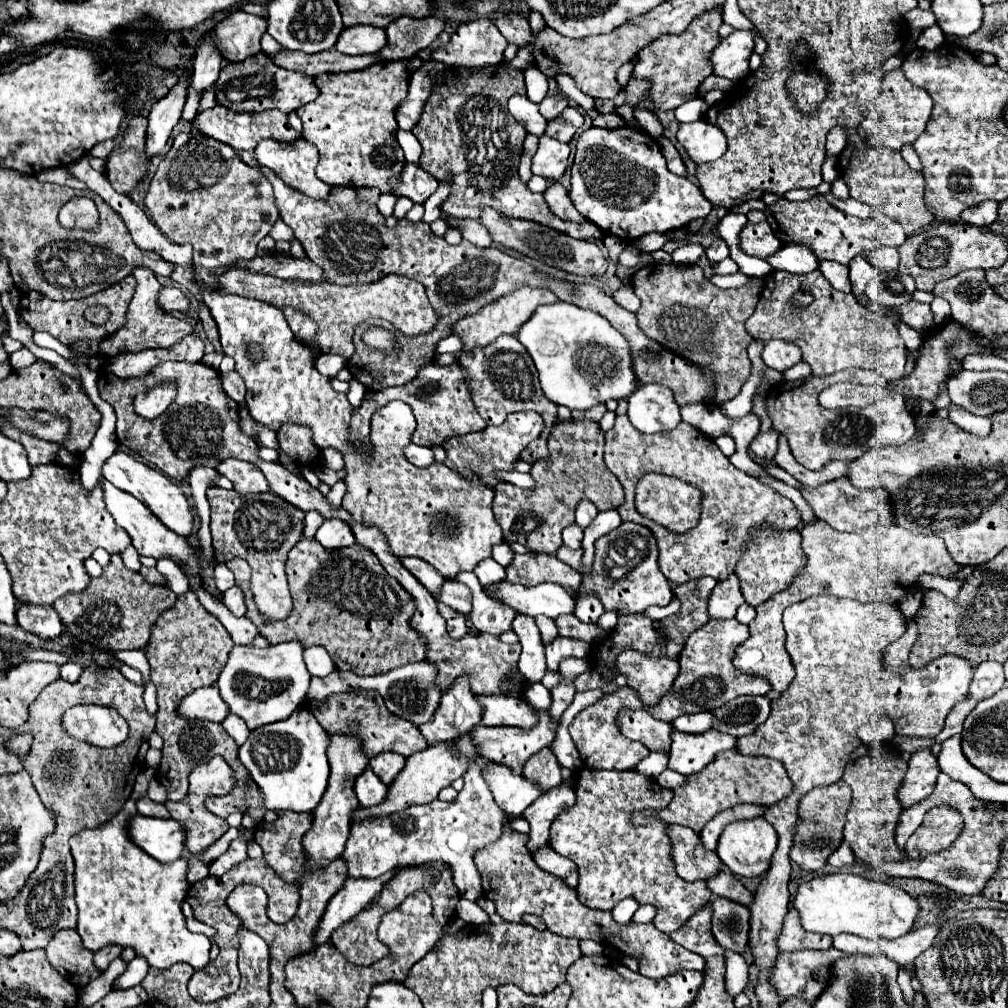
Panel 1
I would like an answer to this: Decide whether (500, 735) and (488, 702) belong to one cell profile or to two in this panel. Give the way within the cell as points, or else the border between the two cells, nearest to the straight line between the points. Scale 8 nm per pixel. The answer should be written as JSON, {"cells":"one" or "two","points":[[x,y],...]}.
{"cells":"two","points":[[482,725],[492,727],[512,726],[520,729],[531,729],[534,728],[536,726],[536,723],[538,723],[539,721],[538,713]]}

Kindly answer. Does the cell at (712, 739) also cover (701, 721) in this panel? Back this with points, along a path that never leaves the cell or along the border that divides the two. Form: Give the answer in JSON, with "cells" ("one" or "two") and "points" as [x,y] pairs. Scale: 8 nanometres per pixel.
{"cells":"two","points":[[674,729],[689,734],[702,734],[703,732],[707,732],[707,730],[710,730],[712,727]]}

